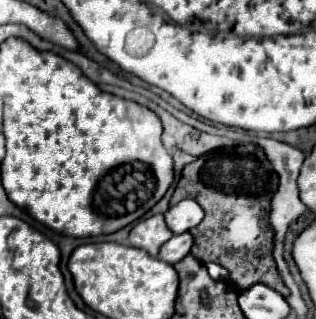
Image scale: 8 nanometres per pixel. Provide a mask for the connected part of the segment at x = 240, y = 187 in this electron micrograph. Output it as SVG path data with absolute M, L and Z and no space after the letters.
M241 144L207 152L195 162L187 164L173 192L171 202L193 198L205 210L203 222L189 230L195 238L191 254L195 254L199 262L215 262L229 270L229 282L239 290L247 290L255 282L263 282L277 290L281 296L289 294L277 272L275 260L259 262L255 258L255 248L259 244L273 246L269 210L277 186L279 178L275 170L271 170L271 162L267 162L263 150L257 144Z

